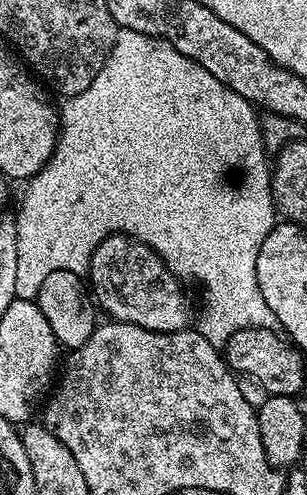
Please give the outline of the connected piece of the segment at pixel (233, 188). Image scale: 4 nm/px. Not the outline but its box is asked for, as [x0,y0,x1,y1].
[16,30,279,349]

